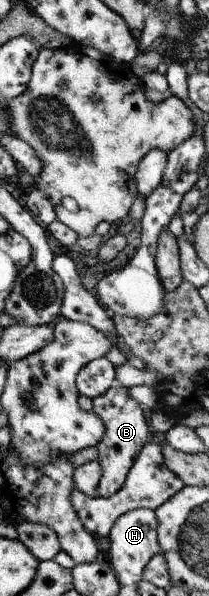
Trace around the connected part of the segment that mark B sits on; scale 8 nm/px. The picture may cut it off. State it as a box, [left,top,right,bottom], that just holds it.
[92,384,152,498]

